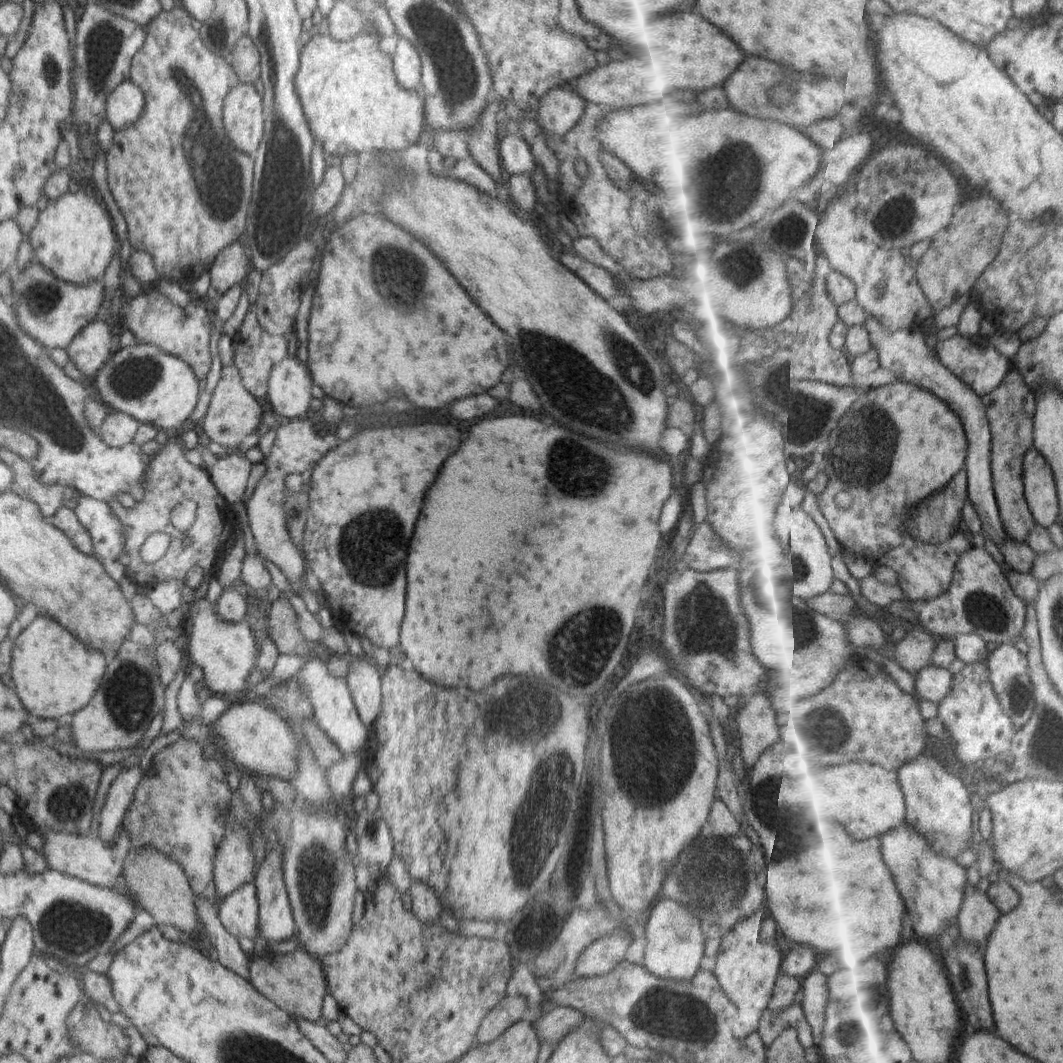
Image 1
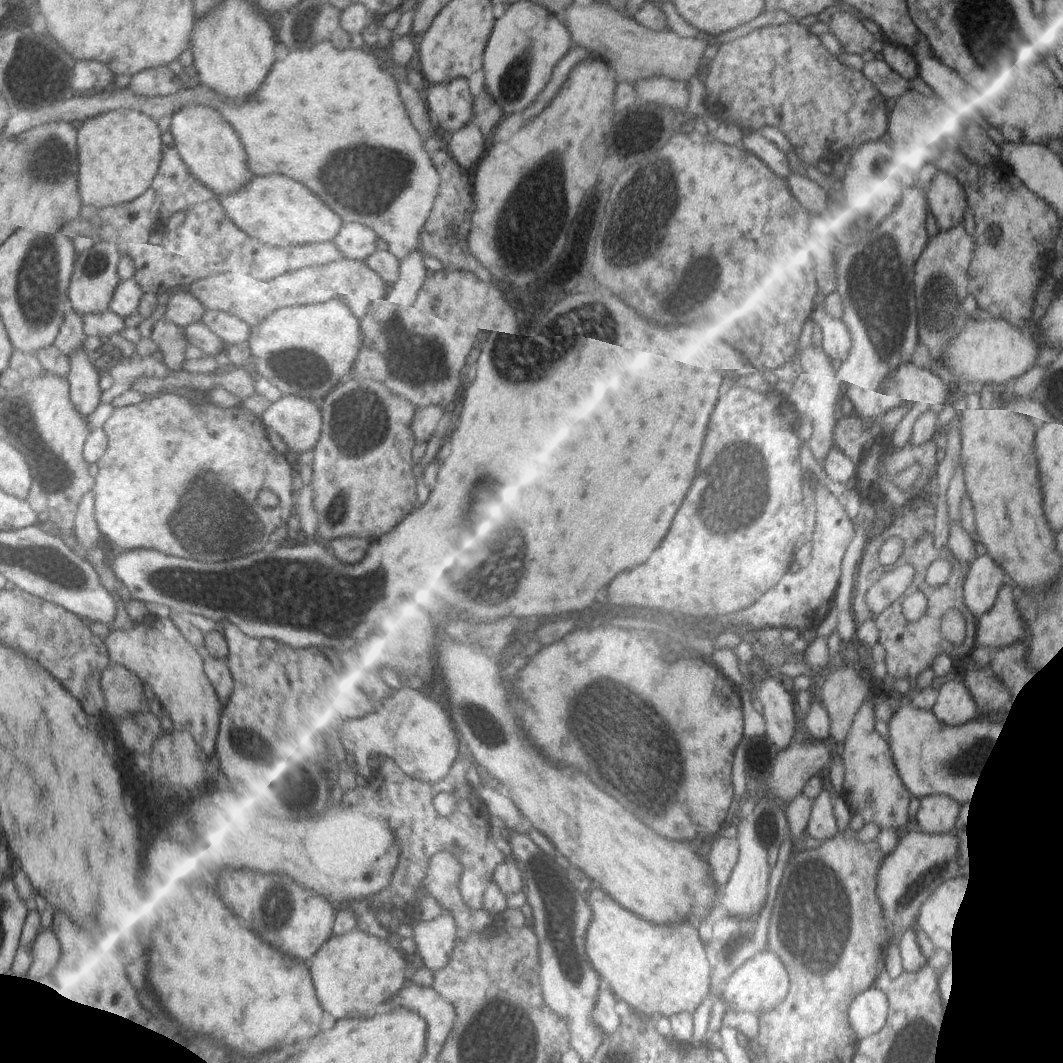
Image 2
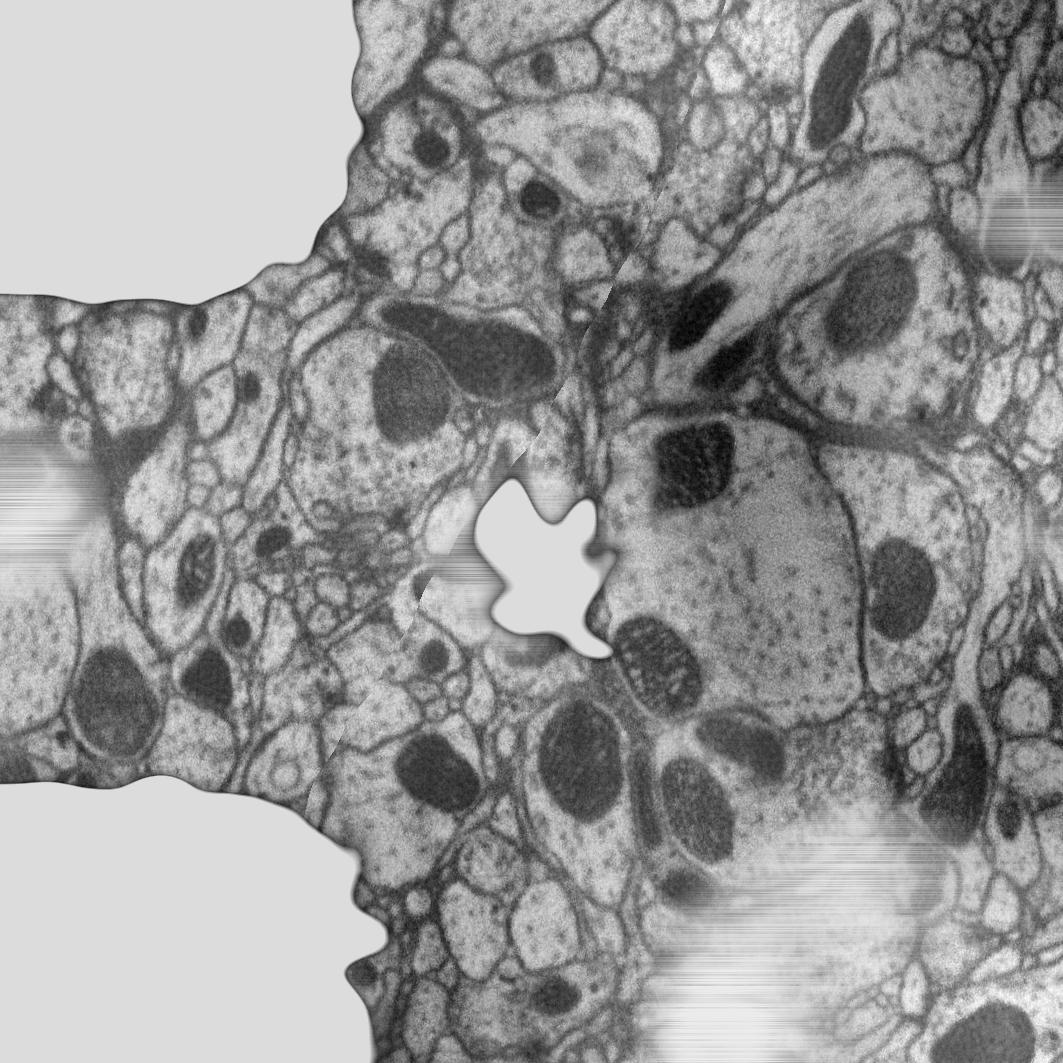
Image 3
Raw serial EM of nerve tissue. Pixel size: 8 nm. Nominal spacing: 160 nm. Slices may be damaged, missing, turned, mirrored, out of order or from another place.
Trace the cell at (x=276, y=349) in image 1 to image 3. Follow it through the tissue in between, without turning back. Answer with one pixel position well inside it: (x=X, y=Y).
(x=1028, y=375)

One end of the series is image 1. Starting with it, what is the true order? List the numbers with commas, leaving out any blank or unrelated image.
1, 3, 2

